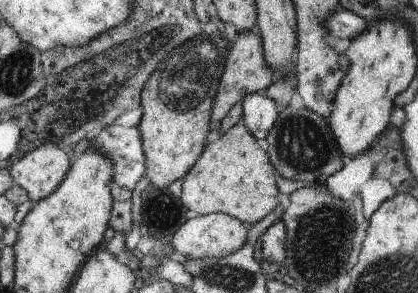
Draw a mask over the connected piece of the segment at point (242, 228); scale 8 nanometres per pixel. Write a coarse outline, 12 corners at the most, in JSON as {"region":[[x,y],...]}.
{"region":[[225,213],[187,219],[173,235],[175,259],[227,257],[247,243]]}

